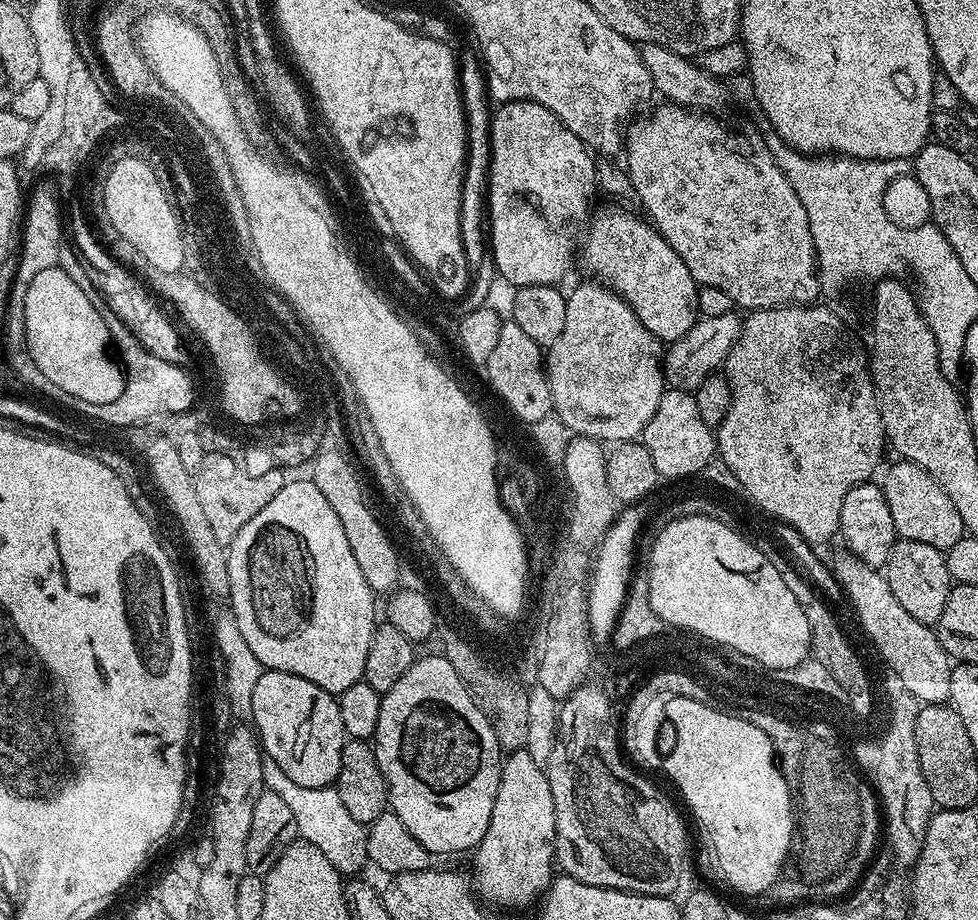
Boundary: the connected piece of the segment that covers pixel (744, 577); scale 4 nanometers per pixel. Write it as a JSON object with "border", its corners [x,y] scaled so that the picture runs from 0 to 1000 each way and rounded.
{"border":[[[726,567],[687,570],[669,593],[665,628],[665,659],[674,673],[691,682],[731,692],[746,700],[753,711],[783,726],[808,726],[821,723],[830,708],[828,676],[808,637],[789,630],[789,621],[781,622],[781,613],[773,613],[773,604],[765,604],[765,596],[748,596],[748,578],[734,576]]]}

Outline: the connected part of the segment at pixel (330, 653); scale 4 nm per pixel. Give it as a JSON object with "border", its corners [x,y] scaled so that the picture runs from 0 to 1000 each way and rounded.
{"border":[[[296,521],[290,525],[288,533],[284,533],[284,537],[280,537],[280,541],[276,541],[276,546],[272,546],[272,550],[268,550],[268,554],[264,554],[264,559],[260,559],[260,563],[256,563],[256,567],[252,567],[247,576],[243,576],[237,590],[232,592],[231,599],[234,650],[237,652],[239,672],[243,676],[243,685],[247,685],[247,693],[252,693],[256,707],[260,707],[260,715],[264,715],[264,720],[268,720],[271,727],[279,730],[296,730],[305,737],[313,737],[313,741],[321,741],[321,746],[340,754],[353,752],[357,746],[362,746],[362,741],[372,738],[374,711],[378,711],[380,690],[387,682],[387,673],[384,674],[387,648],[376,636],[374,628],[370,628],[370,618],[362,608],[362,598],[358,598],[358,589],[354,589],[354,576],[350,576],[350,567],[346,567],[346,559],[342,559],[337,546],[333,546],[329,533],[325,533],[325,528],[320,526],[318,521]]]}

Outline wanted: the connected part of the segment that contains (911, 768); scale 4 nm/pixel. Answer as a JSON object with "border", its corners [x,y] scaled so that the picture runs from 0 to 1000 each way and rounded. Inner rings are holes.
{"border":[[[908,735],[904,737],[904,759],[908,765],[908,774],[914,774],[912,778],[906,778],[904,783],[904,796],[902,797],[902,807],[900,813],[904,813],[904,820],[894,820],[894,815],[885,815],[885,822],[876,822],[876,830],[882,842],[891,848],[893,858],[898,864],[902,883],[904,886],[904,904],[906,915],[908,913],[912,925],[913,934],[924,943],[936,940],[937,935],[942,928],[942,915],[946,911],[946,904],[949,901],[950,890],[953,888],[956,879],[954,864],[951,863],[951,857],[947,853],[946,843],[943,841],[942,829],[939,828],[938,809],[935,807],[935,789],[938,778],[944,770],[942,762],[935,758],[930,751],[922,746],[920,738]]]}

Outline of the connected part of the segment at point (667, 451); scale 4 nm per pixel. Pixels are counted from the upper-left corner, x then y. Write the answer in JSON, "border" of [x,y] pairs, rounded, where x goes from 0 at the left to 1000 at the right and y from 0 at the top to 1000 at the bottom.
{"border":[[[683,422],[673,437],[673,446],[669,446],[669,454],[660,463],[656,482],[665,489],[665,498],[669,498],[672,518],[683,522],[698,523],[702,513],[711,510],[718,512],[725,508],[728,496],[733,495],[730,466],[718,459],[718,450],[714,450],[714,437],[708,426],[698,426],[696,422]]]}

